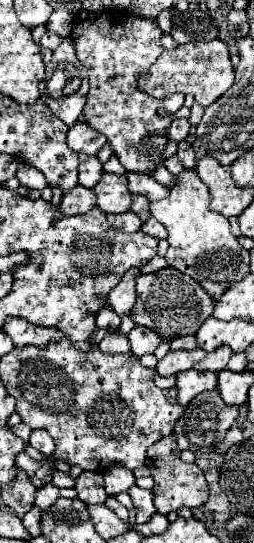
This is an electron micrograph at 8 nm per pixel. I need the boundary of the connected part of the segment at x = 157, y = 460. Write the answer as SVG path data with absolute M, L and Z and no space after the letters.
M170 434L148 448L146 466L152 470L152 478L156 480L154 486L154 506L160 514L168 514L170 510L180 508L196 508L208 500L208 486L204 480L204 472L196 464L186 464L180 458L180 448L176 446L176 438Z

